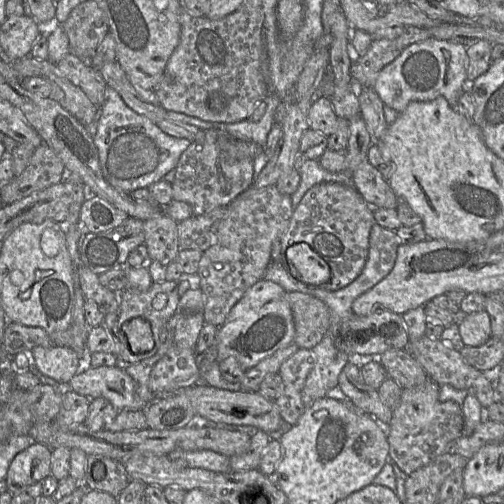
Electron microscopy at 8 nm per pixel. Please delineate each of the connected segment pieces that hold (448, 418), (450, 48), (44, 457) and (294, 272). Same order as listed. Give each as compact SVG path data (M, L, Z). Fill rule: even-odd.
M430 377L418 387L402 389L398 406L393 410L392 420L387 427L389 457L407 476L415 470L426 466L436 457L451 453L452 443L463 435L464 418L462 408L456 402L441 402L438 398L440 385Z
M428 38L404 48L401 54L378 74L372 88L382 102L402 113L412 101L432 101L439 96L445 97L450 106L456 110L460 96L470 83L467 81L467 47L456 41Z
M34 442L18 453L6 475L9 492L14 495L30 485L43 481L51 475L51 461L51 448L39 442Z
M306 243L288 248L287 270L297 280L313 286L328 283L331 278L328 264Z

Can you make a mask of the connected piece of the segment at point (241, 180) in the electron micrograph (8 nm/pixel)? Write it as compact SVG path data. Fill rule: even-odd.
M217 129L199 131L180 156L175 169L176 176L171 183L173 200L188 203L192 207L193 216L200 216L220 206L229 205L254 181L254 160L225 159L218 146L219 136L230 135Z

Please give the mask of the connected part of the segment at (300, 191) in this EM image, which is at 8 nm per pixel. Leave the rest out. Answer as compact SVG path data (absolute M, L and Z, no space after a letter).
M305 160L300 168L300 184L298 189L291 195L292 205L295 209L302 201L304 195L315 185L323 182L339 183L354 187L351 174L348 172L333 173L324 169L317 160Z

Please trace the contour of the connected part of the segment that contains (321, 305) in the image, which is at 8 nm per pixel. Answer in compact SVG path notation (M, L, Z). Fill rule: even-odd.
M287 292L285 299L293 315L294 342L299 348L312 349L329 329L329 307L320 299L302 292Z

